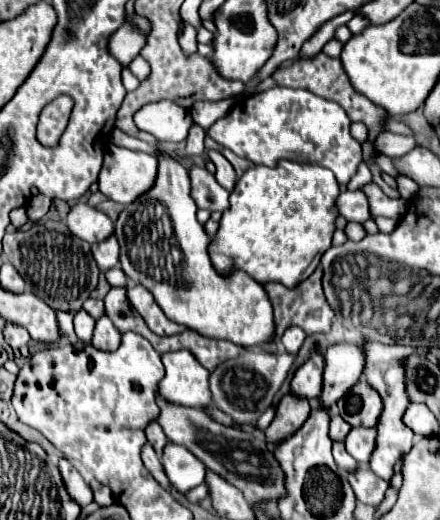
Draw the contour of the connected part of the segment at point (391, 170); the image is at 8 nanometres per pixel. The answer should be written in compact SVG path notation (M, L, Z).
M379 155L377 156L376 161L377 165L381 168L381 170L385 171L385 173L392 176L393 178L396 178L400 175L393 164L392 158L387 157L385 155Z

